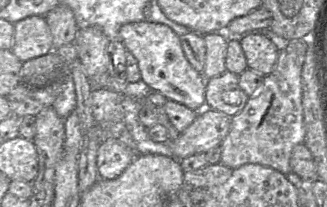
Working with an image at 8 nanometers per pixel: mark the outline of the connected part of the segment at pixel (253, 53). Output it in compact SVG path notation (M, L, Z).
M265 34L246 35L239 42L249 69L262 76L273 71L280 51Z

